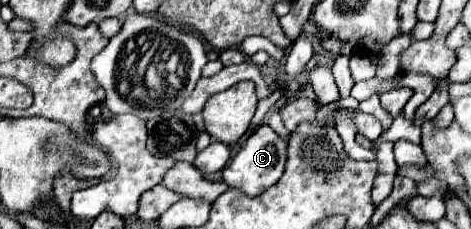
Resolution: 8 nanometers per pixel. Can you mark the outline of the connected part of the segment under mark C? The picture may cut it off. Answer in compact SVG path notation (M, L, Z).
M263 124L247 138L239 154L229 162L229 166L223 168L223 182L231 188L243 190L249 196L259 196L263 190L267 190L281 178L285 162L287 162L287 142L279 138L271 126Z

